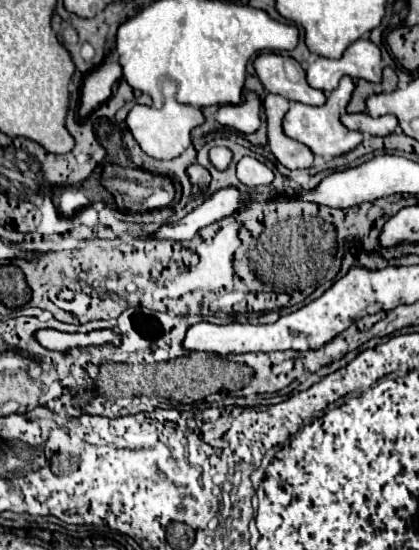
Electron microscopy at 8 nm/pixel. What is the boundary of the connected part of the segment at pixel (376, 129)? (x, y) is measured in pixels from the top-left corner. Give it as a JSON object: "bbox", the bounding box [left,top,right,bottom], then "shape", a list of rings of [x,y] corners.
{"bbox":[341,113,399,137],"shape":[[[345,113],[345,115],[341,115],[341,123],[347,129],[361,131],[365,135],[379,135],[379,137],[385,137],[385,135],[393,133],[399,125],[395,121],[395,117],[391,117],[391,115],[371,117],[369,113]]]}

